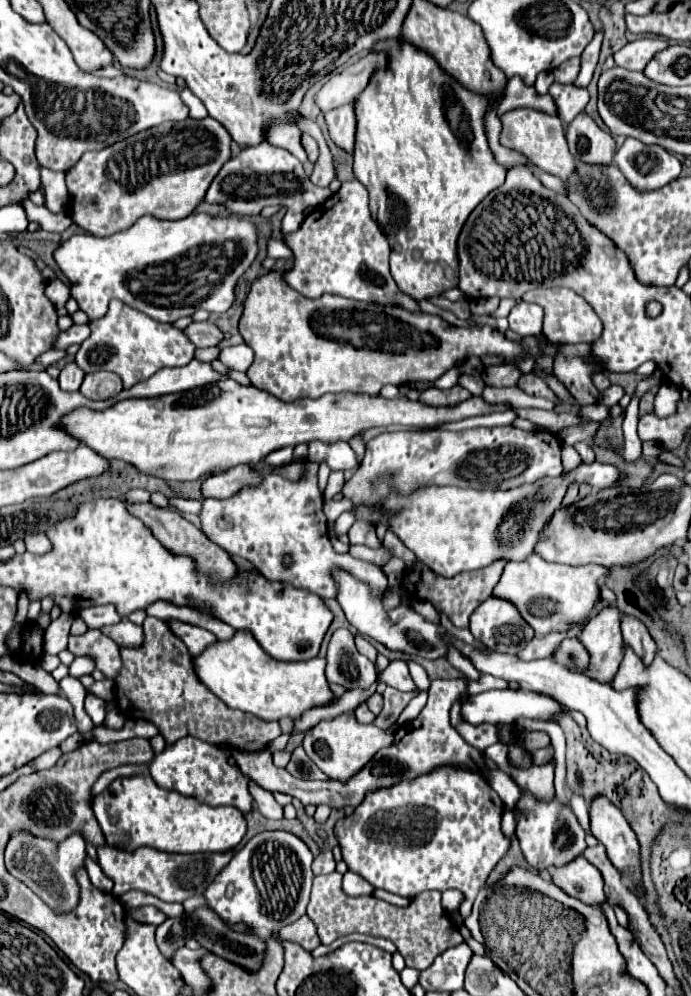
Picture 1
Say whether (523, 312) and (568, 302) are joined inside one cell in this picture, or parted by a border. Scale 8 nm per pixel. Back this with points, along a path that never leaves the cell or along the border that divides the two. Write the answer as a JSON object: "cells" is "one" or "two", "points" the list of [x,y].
{"cells":"two","points":[[521,300],[524,300],[525,302],[537,303],[538,305],[541,305],[544,308],[545,315],[543,318],[542,334]]}

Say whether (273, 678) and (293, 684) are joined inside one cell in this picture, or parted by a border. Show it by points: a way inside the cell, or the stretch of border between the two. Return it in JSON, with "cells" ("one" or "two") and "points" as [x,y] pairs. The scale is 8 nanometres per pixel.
{"cells":"one","points":[[284,684]]}

